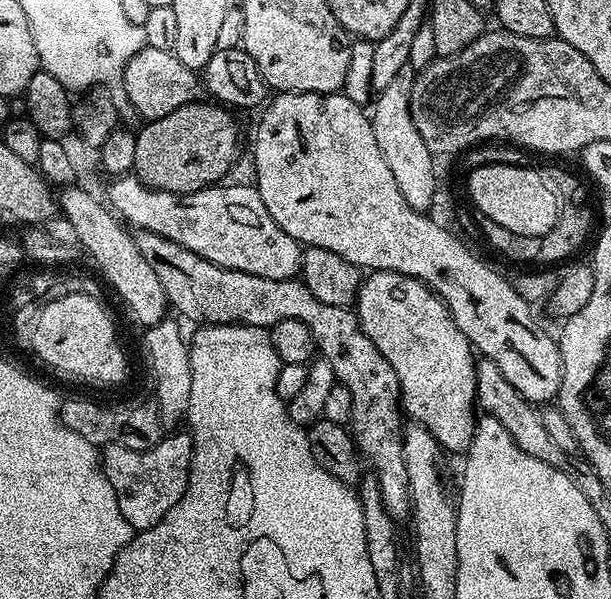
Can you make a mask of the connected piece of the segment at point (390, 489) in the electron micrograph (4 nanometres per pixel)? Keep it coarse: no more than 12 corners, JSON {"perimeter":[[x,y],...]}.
{"perimeter":[[138,230],[168,304],[199,325],[296,319],[353,393],[349,430],[397,521],[411,518],[393,365],[351,307],[302,278],[213,265]]}

